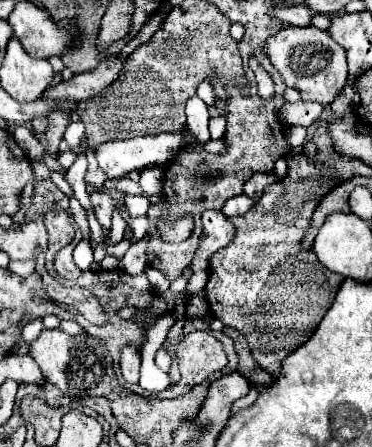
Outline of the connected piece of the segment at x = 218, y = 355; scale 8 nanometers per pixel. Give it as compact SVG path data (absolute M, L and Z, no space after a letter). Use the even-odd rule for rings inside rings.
M192 331L176 347L176 361L182 373L182 383L168 387L162 395L178 397L190 391L190 387L202 383L212 373L222 371L228 363L226 353L218 339L206 331Z

